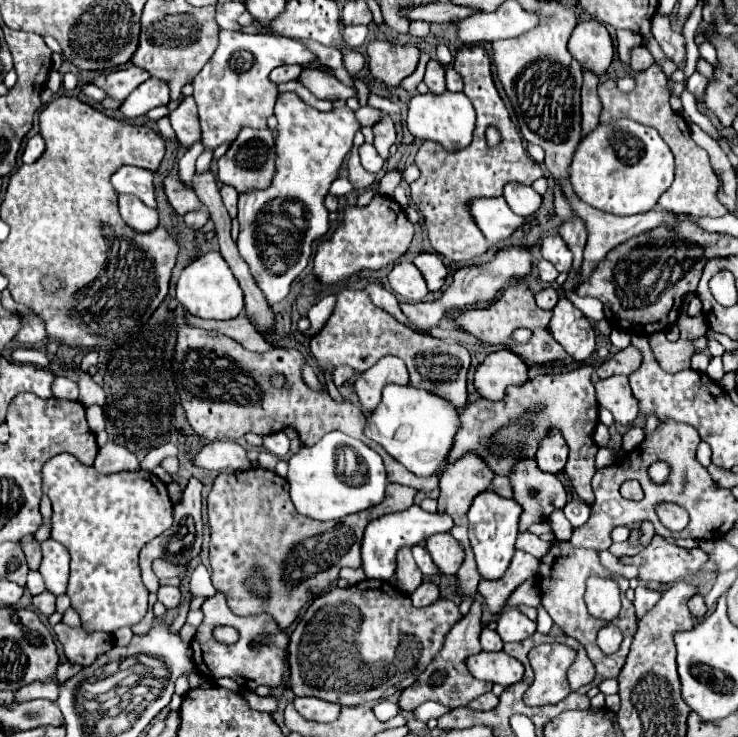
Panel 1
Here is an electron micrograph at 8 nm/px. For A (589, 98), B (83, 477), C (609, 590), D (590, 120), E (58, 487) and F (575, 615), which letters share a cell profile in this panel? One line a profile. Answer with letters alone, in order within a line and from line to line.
A D
B E
C
F

